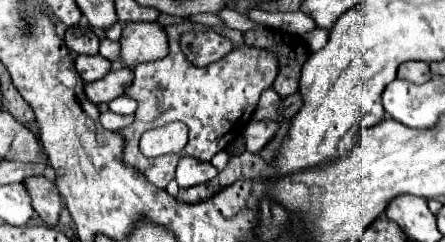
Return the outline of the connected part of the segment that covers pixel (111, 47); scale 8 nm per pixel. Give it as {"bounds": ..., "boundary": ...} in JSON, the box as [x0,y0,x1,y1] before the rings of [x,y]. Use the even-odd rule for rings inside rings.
{"bounds":[100,38,120,64],"boundary":[[[104,38],[104,40],[100,42],[100,54],[102,54],[104,58],[108,58],[110,62],[118,64],[118,54],[120,54],[120,44],[118,44],[118,42],[112,42],[112,40],[108,40],[108,38]]]}

